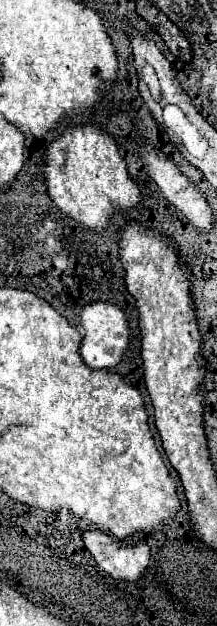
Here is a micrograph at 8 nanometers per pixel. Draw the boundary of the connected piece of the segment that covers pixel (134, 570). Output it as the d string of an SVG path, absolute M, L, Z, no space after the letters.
M95 528L79 530L79 540L75 546L85 546L91 560L99 568L101 574L109 574L117 580L135 582L149 562L149 546L145 540L137 544L115 540L109 534L99 534Z

